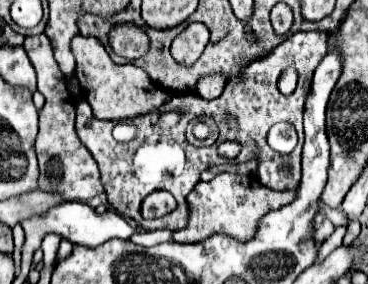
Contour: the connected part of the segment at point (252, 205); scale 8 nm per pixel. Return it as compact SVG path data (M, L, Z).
M219 174L211 182L199 182L189 194L189 224L183 230L173 232L175 242L197 244L213 234L227 234L239 242L247 242L255 236L259 220L295 198L295 192L275 192L257 180L257 176L239 176L239 174Z

